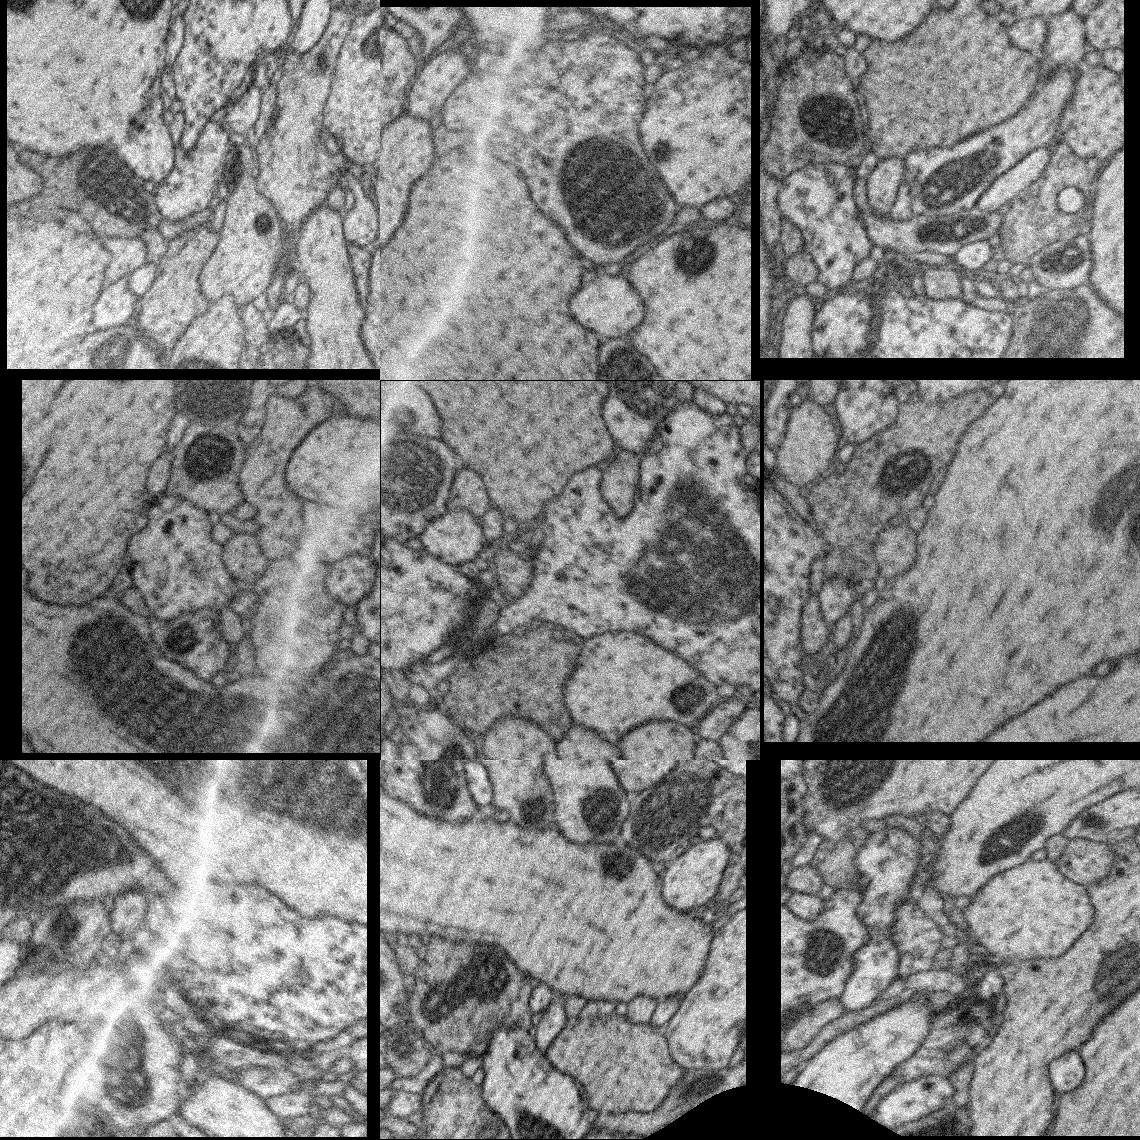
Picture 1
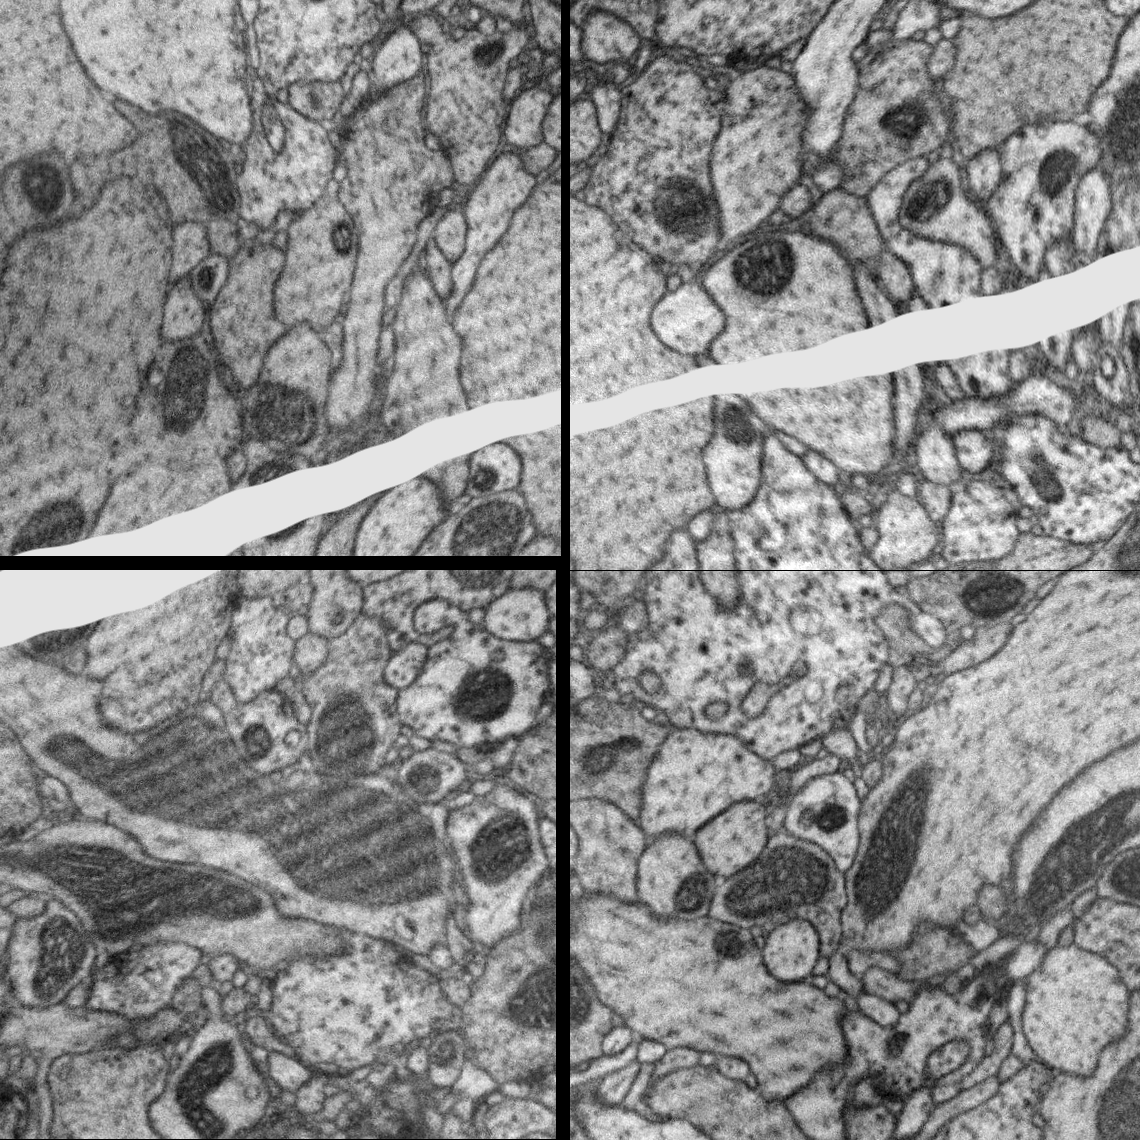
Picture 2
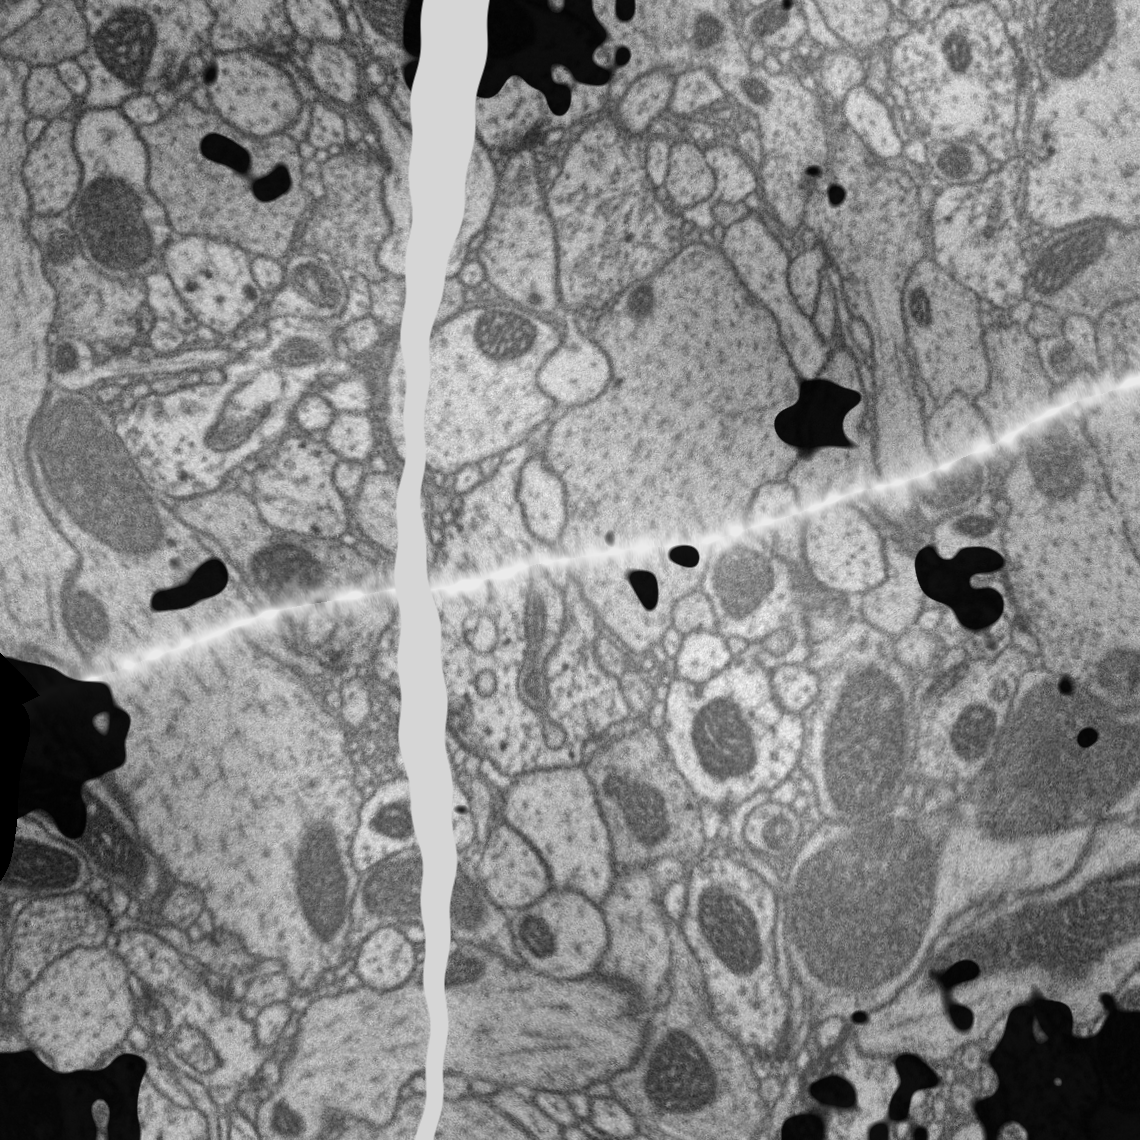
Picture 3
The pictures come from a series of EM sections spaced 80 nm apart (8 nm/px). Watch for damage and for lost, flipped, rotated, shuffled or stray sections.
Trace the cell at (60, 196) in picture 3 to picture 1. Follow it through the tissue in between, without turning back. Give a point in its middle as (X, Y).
(1094, 122)

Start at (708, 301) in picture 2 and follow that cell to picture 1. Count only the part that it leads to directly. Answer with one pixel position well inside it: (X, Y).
(607, 309)

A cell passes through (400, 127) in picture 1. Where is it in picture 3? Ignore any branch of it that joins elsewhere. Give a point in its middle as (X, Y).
(759, 259)

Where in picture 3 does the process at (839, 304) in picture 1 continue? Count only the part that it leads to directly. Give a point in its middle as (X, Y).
(314, 413)

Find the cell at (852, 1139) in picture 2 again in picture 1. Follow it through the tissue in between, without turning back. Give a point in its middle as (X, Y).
(802, 1033)

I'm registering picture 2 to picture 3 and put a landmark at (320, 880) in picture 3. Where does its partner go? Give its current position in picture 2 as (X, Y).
(875, 877)

